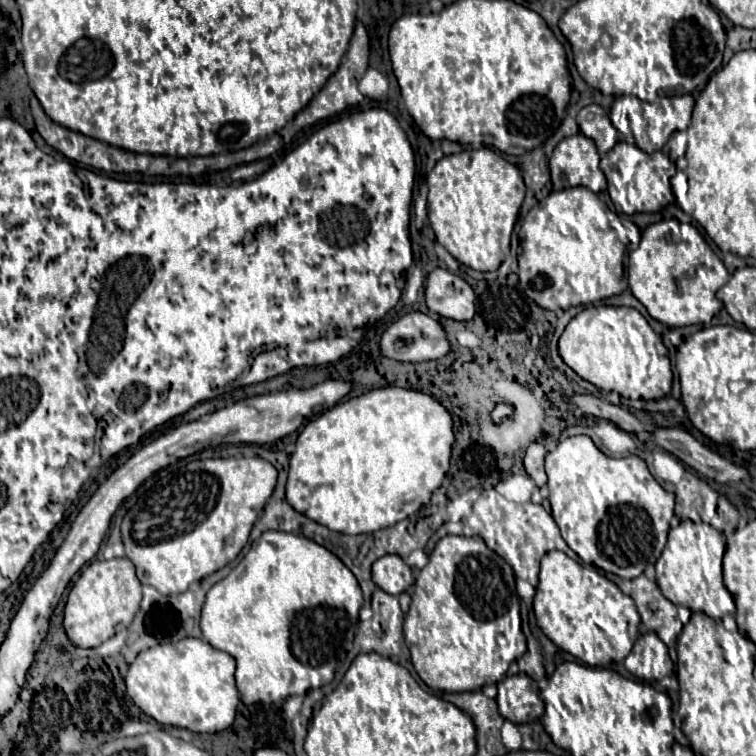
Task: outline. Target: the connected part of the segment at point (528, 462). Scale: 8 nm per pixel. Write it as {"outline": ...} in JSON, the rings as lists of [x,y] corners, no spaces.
{"outline":[[[531,443],[525,451],[525,457],[523,457],[523,463],[525,463],[525,469],[527,469],[527,475],[539,485],[543,487],[547,483],[547,475],[545,475],[545,469],[543,469],[543,457],[545,457],[545,447],[539,445],[539,443]]]}

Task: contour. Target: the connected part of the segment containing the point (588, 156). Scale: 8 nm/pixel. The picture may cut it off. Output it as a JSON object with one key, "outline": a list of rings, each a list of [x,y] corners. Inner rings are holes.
{"outline":[[[583,133],[565,137],[549,159],[553,189],[561,191],[567,187],[583,185],[593,193],[607,187],[605,175],[599,167],[599,153],[591,139]]]}

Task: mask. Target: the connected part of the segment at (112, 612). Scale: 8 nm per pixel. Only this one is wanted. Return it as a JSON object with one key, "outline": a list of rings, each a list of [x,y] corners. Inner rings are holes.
{"outline":[[[123,559],[95,561],[81,573],[79,581],[73,585],[67,605],[65,605],[65,631],[73,643],[79,647],[97,647],[119,629],[129,627],[141,603],[141,581],[135,575],[133,563]]]}

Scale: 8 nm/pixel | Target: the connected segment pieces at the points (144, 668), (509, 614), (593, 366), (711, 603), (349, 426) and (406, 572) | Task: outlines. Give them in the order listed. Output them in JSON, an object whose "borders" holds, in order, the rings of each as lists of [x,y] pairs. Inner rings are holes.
{"borders":[[[[185,637],[173,645],[163,643],[139,653],[137,659],[129,665],[125,683],[127,683],[127,693],[133,699],[133,703],[145,715],[151,715],[157,723],[185,727],[195,733],[219,733],[233,723],[237,705],[239,705],[239,691],[235,685],[235,667],[237,663],[231,655],[211,647],[205,639]]],[[[445,535],[429,555],[429,563],[416,577],[412,603],[403,622],[403,634],[413,667],[427,687],[447,693],[463,693],[499,683],[510,664],[527,650],[519,597],[511,591],[511,567],[491,551],[481,537]]],[[[595,305],[583,309],[565,327],[559,339],[559,355],[581,379],[593,383],[599,389],[617,391],[625,399],[651,401],[651,399],[661,399],[671,391],[673,373],[667,357],[667,347],[663,345],[661,337],[653,331],[653,327],[647,323],[647,319],[633,307]]],[[[681,521],[669,531],[669,541],[655,563],[657,585],[663,595],[675,603],[685,605],[691,611],[701,611],[713,619],[721,619],[725,613],[735,613],[731,593],[723,585],[722,559],[725,553],[725,539],[719,531],[705,523]]],[[[403,387],[367,391],[327,409],[299,433],[295,453],[291,455],[287,501],[295,511],[331,531],[359,535],[391,527],[417,513],[421,505],[429,503],[431,493],[441,487],[445,473],[449,471],[453,441],[451,413],[435,397]]],[[[385,555],[373,563],[373,583],[389,595],[399,595],[413,585],[413,573],[399,555]]]]}

